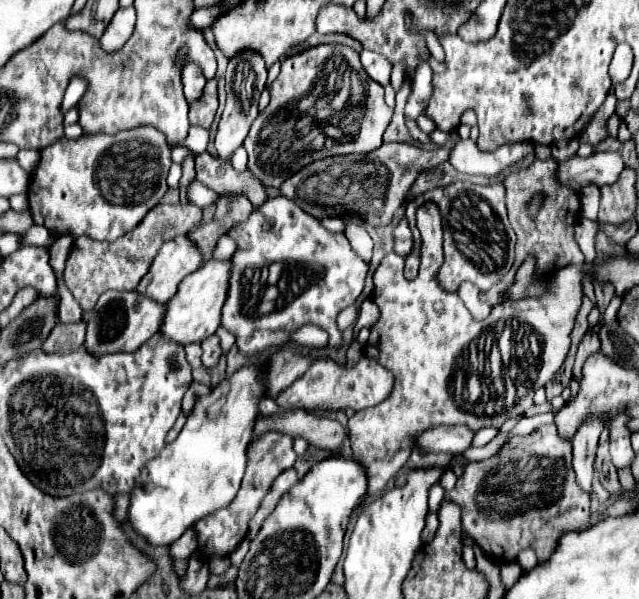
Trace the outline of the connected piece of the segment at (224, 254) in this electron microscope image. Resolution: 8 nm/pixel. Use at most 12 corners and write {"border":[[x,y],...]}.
{"border":[[231,236],[219,240],[213,258],[229,260],[237,250]]}

